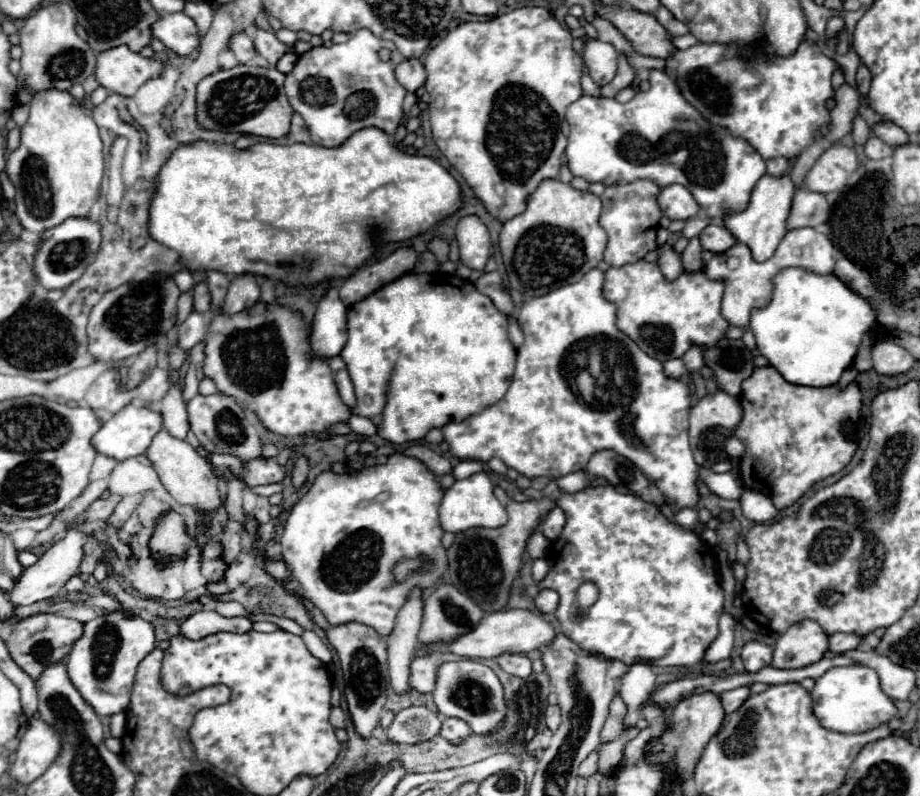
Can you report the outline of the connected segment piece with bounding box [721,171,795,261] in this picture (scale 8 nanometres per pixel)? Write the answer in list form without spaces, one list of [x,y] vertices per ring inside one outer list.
[[[789,171],[783,177],[763,175],[757,181],[757,185],[753,187],[749,207],[745,207],[745,211],[725,213],[721,223],[735,237],[737,243],[745,243],[751,249],[753,261],[765,261],[775,253],[775,247],[779,245],[779,241],[787,233],[785,231],[785,221],[789,217],[793,195],[795,195],[795,185],[793,185],[793,181],[789,177]]]

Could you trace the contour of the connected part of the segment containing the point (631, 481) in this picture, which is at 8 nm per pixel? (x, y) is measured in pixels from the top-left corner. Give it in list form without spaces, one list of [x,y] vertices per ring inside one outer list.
[[[611,449],[597,451],[587,463],[587,473],[595,477],[605,477],[613,485],[623,485],[627,491],[639,495],[647,503],[653,505],[665,503],[665,497],[661,495],[657,485],[649,483],[649,479],[645,479],[639,467],[635,467],[629,459],[617,455]]]

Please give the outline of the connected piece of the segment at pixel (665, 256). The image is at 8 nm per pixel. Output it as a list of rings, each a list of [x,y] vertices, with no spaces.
[[[661,245],[659,247],[659,267],[661,267],[661,273],[665,275],[665,279],[673,281],[677,279],[681,273],[683,273],[683,267],[681,267],[681,259],[679,255],[673,251],[673,247],[669,245]]]

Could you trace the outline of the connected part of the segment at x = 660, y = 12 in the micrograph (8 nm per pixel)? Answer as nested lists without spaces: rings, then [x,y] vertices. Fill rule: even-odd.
[[[663,5],[657,9],[655,19],[667,29],[669,35],[687,35],[687,33],[689,33],[689,27],[687,27],[685,23],[681,23],[679,19],[675,19]]]

